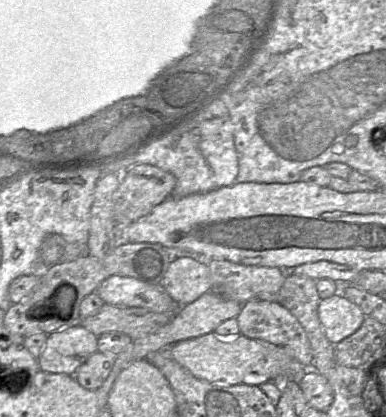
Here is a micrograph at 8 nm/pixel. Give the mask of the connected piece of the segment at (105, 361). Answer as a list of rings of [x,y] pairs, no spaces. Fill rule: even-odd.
[[[97,351],[77,369],[74,378],[84,389],[94,391],[107,379],[114,362],[115,356]]]

